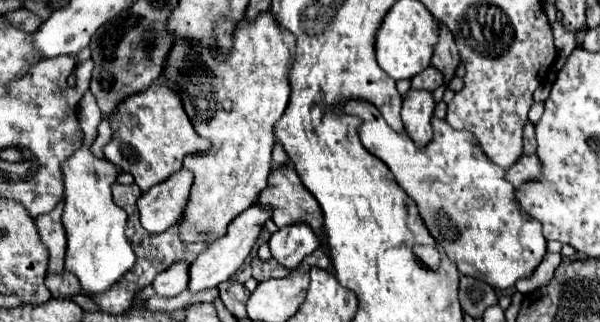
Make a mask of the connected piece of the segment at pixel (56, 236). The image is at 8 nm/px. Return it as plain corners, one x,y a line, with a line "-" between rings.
64,197
50,213
36,217
40,239
46,243
48,251
50,251
48,269
52,269
56,273
60,273
64,269
64,255
66,255
66,231
62,225
62,211
64,211

